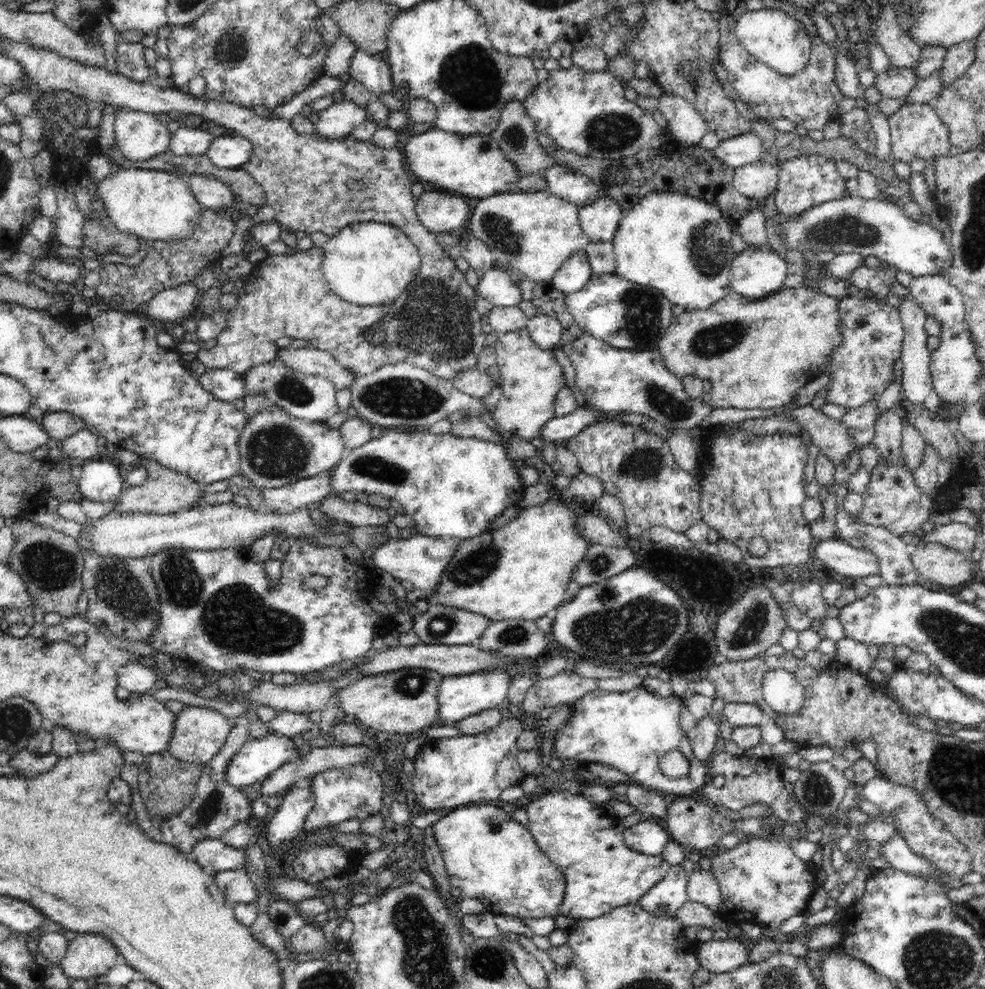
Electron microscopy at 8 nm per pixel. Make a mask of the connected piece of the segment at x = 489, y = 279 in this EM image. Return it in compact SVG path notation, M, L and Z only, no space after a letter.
M495 265L485 270L476 293L488 300L492 306L503 310L507 306L519 306L523 299L519 282L512 280L510 271Z

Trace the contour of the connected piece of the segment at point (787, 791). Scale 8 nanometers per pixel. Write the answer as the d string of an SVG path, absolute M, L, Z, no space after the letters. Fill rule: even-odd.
M722 751L719 754L712 755L707 763L706 782L702 786L702 796L705 796L705 798L710 798L712 802L722 804L724 808L730 808L734 812L738 812L754 803L768 805L772 809L772 816L775 816L775 821L779 825L794 825L806 820L806 811L794 798L792 789L782 777L784 765L774 758L770 760L750 759L745 756L730 755L726 751ZM718 774L725 776L725 783L720 788L712 783L712 779Z

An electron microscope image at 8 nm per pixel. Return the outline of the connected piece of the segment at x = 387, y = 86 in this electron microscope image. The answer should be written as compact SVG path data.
M356 49L347 72L376 97L381 94L398 94L392 85L389 64L383 56L371 55L364 50Z

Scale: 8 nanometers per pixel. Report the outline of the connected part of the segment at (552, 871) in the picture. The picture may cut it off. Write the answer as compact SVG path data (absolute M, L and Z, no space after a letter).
M478 803L458 807L432 826L450 884L463 898L480 899L486 910L496 915L522 919L559 914L565 876L540 849L528 827L512 819L500 805Z

